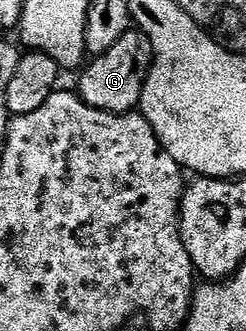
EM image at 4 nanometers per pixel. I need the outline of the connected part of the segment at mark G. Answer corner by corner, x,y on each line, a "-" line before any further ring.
130,29
119,37
119,41
115,41
115,45
111,45
111,49
107,49
107,53
96,56
92,62
80,72
79,94
83,102
104,111
132,112
140,104
145,78
153,65
153,47
147,36
142,35
140,30

